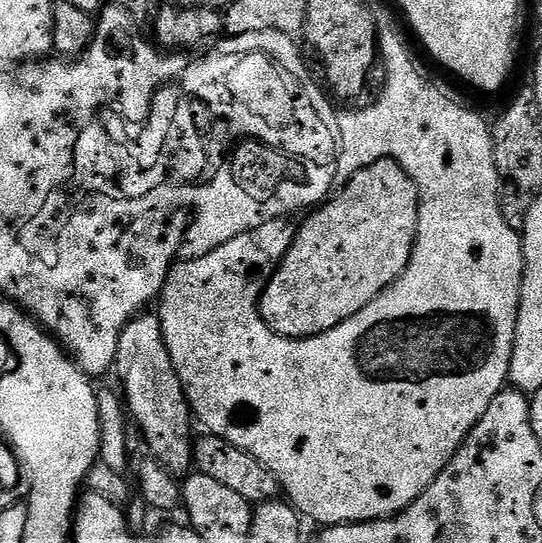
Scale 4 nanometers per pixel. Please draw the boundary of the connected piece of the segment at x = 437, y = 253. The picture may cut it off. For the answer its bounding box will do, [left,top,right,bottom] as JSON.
[158,19,524,527]

